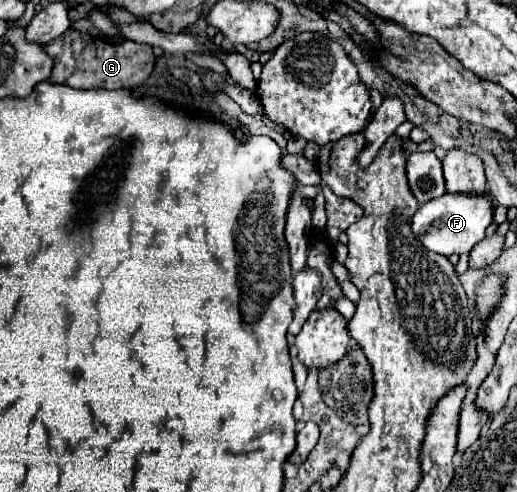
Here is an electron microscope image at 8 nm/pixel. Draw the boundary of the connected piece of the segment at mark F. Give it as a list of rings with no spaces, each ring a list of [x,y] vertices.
[[[445,193],[443,197],[427,201],[423,207],[419,207],[415,217],[411,219],[411,231],[427,251],[447,257],[463,255],[469,253],[485,237],[485,229],[489,227],[491,217],[493,209],[489,197],[463,197],[459,193],[457,195]]]

